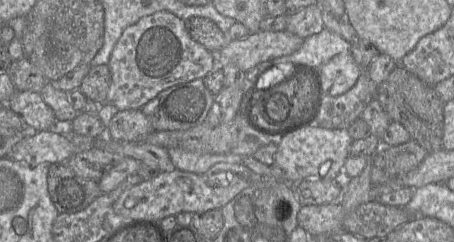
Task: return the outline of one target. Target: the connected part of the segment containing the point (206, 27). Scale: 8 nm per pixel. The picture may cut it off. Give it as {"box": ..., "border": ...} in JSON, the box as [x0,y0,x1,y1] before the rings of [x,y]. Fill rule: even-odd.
{"box":[185,17,229,53],"border":[[[190,17],[185,26],[190,37],[212,53],[218,53],[229,42],[228,35],[208,18]]]}

